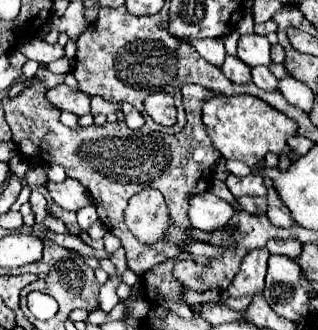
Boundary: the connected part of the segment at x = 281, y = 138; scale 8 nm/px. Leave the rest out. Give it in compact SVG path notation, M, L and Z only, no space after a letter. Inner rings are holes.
M219 94L203 104L203 124L209 130L213 146L221 152L223 158L241 160L253 170L259 162L265 160L267 152L273 152L277 156L295 154L287 140L297 136L297 122L285 116L283 112L275 110L261 98L253 98L247 94L245 96Z

